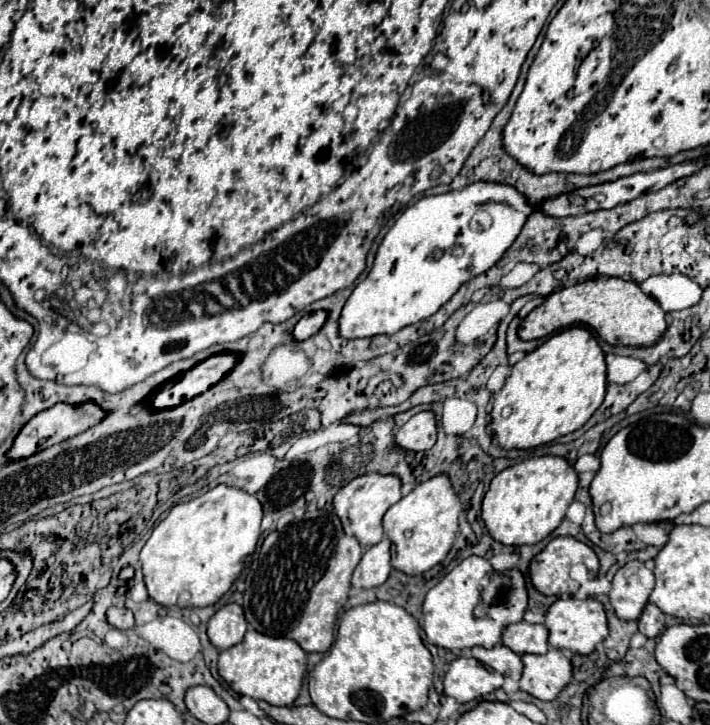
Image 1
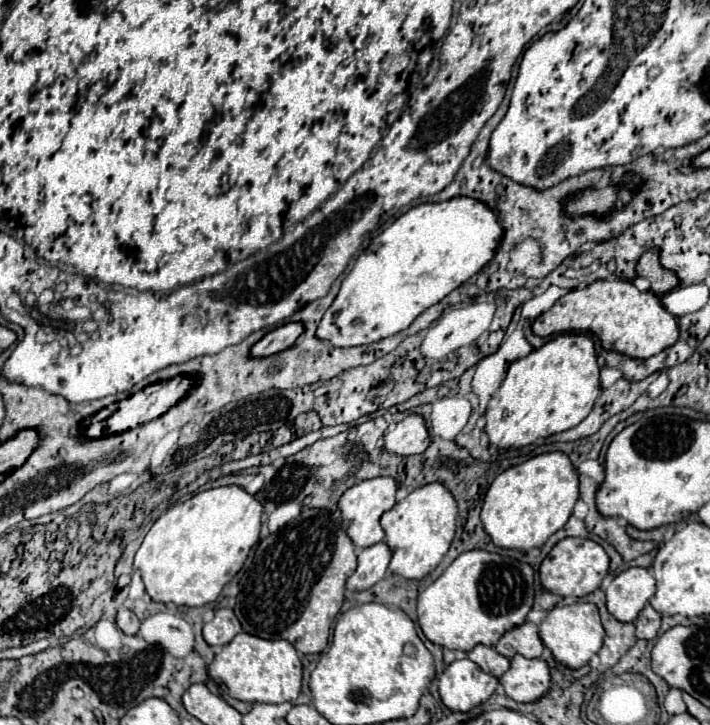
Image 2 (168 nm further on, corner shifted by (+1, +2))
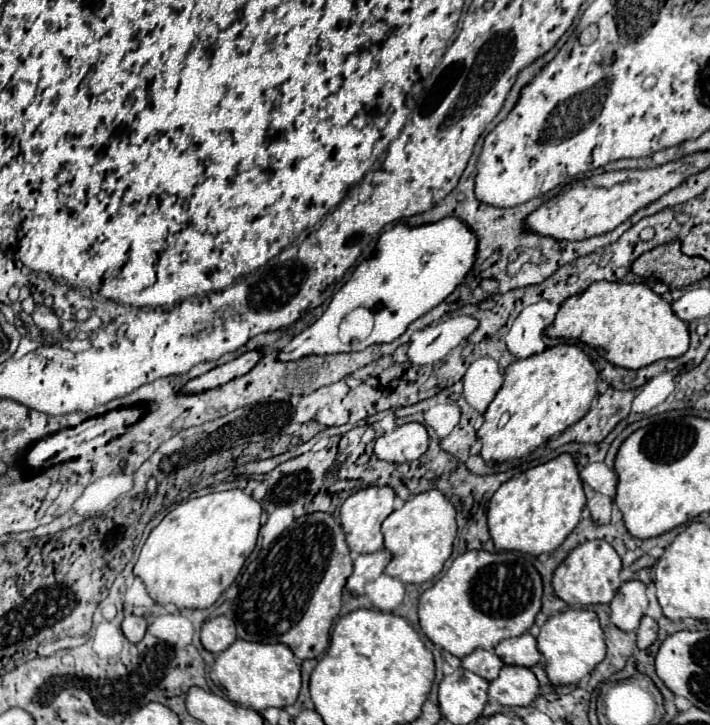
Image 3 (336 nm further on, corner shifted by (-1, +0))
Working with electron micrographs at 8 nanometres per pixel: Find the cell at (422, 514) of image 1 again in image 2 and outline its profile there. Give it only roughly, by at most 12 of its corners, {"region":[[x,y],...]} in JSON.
{"region":[[442,483],[414,489],[382,515],[388,571],[422,579],[456,531]]}

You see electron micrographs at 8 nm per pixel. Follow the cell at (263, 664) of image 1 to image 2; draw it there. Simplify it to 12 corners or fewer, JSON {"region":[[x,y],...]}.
{"region":[[238,633],[208,665],[228,695],[296,701],[302,665],[286,639]]}

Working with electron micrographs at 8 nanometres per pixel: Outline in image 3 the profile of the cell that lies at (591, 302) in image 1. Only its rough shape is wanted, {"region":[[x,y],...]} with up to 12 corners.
{"region":[[596,281],[544,331],[640,369],[688,351],[644,283]]}

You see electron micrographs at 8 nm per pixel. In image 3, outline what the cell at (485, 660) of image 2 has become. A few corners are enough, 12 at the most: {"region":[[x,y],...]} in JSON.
{"region":[[476,649],[462,667],[492,681],[504,667],[488,649]]}

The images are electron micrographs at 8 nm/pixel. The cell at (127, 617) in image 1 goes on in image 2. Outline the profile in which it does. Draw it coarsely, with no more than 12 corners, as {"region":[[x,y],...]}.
{"region":[[120,609],[116,625],[126,635],[136,635],[140,619],[130,609]]}

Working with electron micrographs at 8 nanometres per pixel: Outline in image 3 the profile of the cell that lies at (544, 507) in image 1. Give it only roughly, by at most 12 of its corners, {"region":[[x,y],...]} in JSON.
{"region":[[562,453],[502,483],[494,547],[552,553],[586,495]]}

